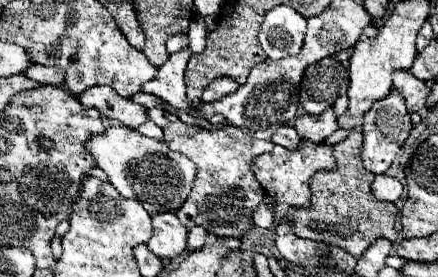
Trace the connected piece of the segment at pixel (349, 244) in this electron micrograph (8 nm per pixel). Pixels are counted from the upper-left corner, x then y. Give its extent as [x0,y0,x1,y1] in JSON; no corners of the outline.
[293,132,399,258]

